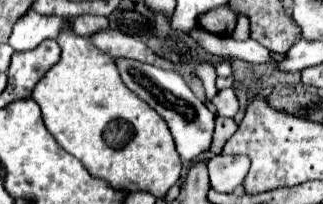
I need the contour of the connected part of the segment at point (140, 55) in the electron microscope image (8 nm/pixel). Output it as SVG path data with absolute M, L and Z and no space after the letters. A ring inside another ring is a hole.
M107 29L107 31L95 33L95 37L91 37L91 41L97 45L97 49L101 49L103 53L107 53L111 57L129 57L129 59L137 59L143 63L151 63L161 69L169 69L169 71L175 69L175 65L171 61L155 55L145 43L141 43L133 35L125 35L121 31Z

